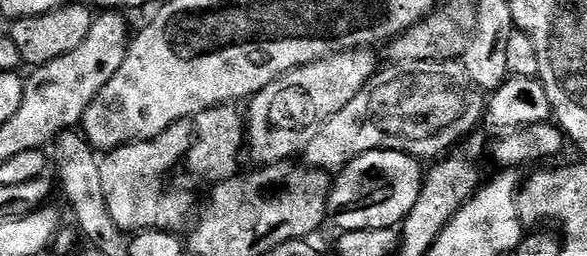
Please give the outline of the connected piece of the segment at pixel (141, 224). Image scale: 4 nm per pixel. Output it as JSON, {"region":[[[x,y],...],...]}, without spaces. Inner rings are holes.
{"region":[[[190,121],[173,123],[167,131],[160,133],[154,139],[145,139],[143,143],[129,143],[126,147],[118,147],[115,151],[105,152],[100,159],[100,178],[104,184],[104,201],[108,201],[108,213],[112,213],[112,221],[127,233],[141,233],[158,229],[174,229],[178,223],[178,215],[189,209],[186,199],[173,199],[166,195],[158,178],[166,175],[174,166],[185,160],[190,152],[190,144],[194,138],[194,124]]]}

